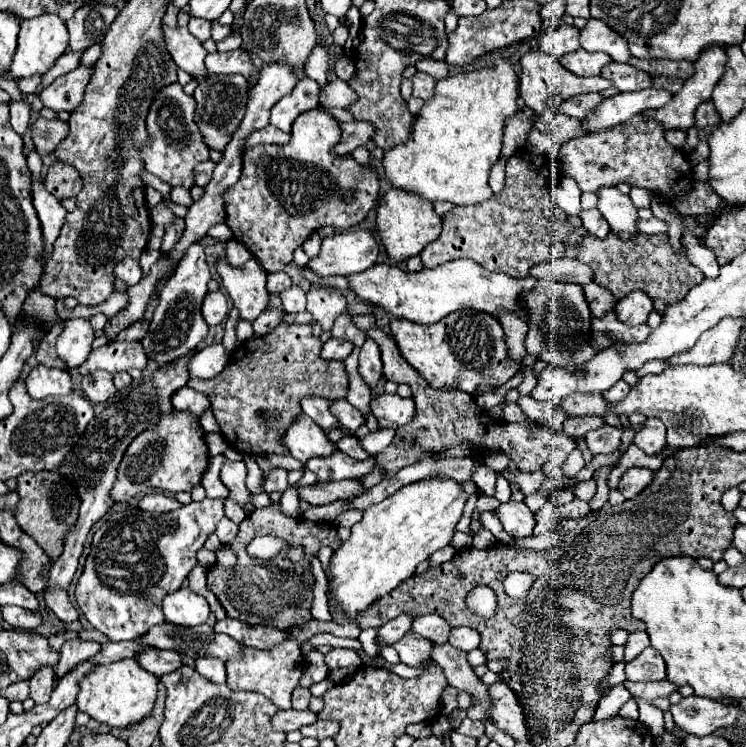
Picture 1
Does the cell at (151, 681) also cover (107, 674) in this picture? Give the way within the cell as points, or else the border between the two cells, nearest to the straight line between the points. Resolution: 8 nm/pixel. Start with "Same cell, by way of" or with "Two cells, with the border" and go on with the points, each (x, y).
Same cell, by way of (129, 680)

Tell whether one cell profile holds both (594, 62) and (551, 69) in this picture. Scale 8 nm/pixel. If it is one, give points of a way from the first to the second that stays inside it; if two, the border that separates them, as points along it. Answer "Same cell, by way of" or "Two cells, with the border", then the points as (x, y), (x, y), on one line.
Two cells, with the border (559, 60), (564, 69), (567, 69), (568, 71), (570, 71), (570, 73), (573, 73), (578, 77), (595, 77), (601, 74)

